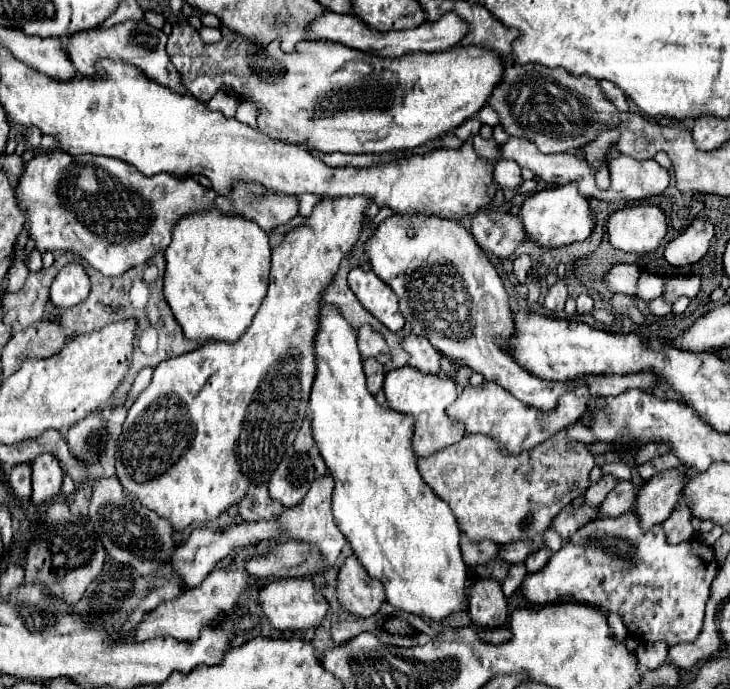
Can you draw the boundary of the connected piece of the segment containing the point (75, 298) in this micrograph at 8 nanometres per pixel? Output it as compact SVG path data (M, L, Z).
M67 264L53 280L49 300L55 308L71 308L81 304L89 294L89 278L79 264Z

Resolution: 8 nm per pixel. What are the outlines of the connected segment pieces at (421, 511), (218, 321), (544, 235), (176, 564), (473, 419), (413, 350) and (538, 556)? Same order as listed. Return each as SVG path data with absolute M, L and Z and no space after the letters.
M321 304L319 308L319 328L317 328L317 334L315 334L315 358L317 358L317 374L315 374L315 380L313 380L313 390L311 390L311 396L309 396L309 408L311 408L311 430L313 430L313 440L315 440L315 446L319 448L325 464L327 464L327 470L329 474L333 474L333 482L335 482L335 488L333 488L333 516L335 516L335 522L339 526L339 530L343 532L343 536L347 538L347 542L353 546L359 562L363 564L363 568L367 570L367 574L371 578L377 578L383 588L385 588L385 596L387 596L387 602L399 610L405 610L409 614L415 614L415 616L421 616L421 618L429 618L429 620L435 620L435 622L441 622L445 620L447 616L455 614L455 612L461 612L467 604L469 604L469 596L467 596L467 566L463 562L463 556L461 556L461 530L459 530L459 524L457 524L457 518L453 514L453 510L449 508L447 502L443 502L427 484L425 480L421 478L419 470L417 470L417 456L415 452L411 450L411 432L413 432L413 418L409 418L407 414L401 414L401 412L395 412L387 406L379 406L373 398L373 394L367 390L367 384L365 384L365 374L363 374L363 360L361 360L361 354L357 350L357 336L353 334L353 328L349 326L349 322L341 316L341 312L337 310L337 306L333 304Z
M205 210L185 216L173 228L173 240L165 250L165 298L183 326L183 332L189 340L199 342L235 342L249 328L257 306L263 302L269 282L269 236L251 220L239 216L225 216L217 210Z
M565 184L557 188L545 188L541 192L529 194L519 210L519 220L525 228L527 242L541 248L563 248L573 242L585 240L593 230L593 214L589 202L577 192L575 184Z
M273 518L269 522L241 522L241 524L235 524L231 526L229 530L225 532L215 532L211 528L197 528L193 530L193 534L187 538L187 542L179 544L173 548L173 554L171 554L171 560L169 560L169 566L171 566L171 572L179 578L179 582L185 586L185 588L193 588L193 586L199 586L207 574L227 556L231 556L237 548L241 546L247 546L247 544L253 544L253 542L265 542L265 540L271 540L277 532L279 532L281 524Z
M483 382L477 388L467 386L459 394L459 398L449 406L447 414L449 414L449 418L457 418L469 434L473 434L473 432L485 434L485 436L493 438L507 454L519 454L523 450L529 450L529 448L545 442L557 430L567 428L569 422L577 422L585 410L585 404L587 404L585 398L577 398L575 394L565 394L565 396L561 396L557 408L553 412L545 414L541 410L525 406L523 402L513 398L513 394L503 390L499 384Z
M403 336L401 338L405 352L409 354L409 364L419 368L425 374L439 374L441 372L441 354L431 346L425 336Z
M539 550L539 552L531 554L531 556L525 560L525 568L527 568L529 574L535 574L535 572L539 572L539 570L547 564L547 560L549 560L549 552L547 552L547 550Z

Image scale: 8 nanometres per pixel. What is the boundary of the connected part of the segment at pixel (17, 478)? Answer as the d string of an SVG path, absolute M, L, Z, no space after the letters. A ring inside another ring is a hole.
M17 464L9 474L9 486L13 494L25 504L31 494L31 478L29 478L29 464Z

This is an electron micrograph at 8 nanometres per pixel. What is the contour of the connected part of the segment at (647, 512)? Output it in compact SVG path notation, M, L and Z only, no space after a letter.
M663 472L647 480L635 500L635 514L639 518L639 528L649 532L651 528L663 524L669 518L671 510L675 508L685 476L677 472Z

